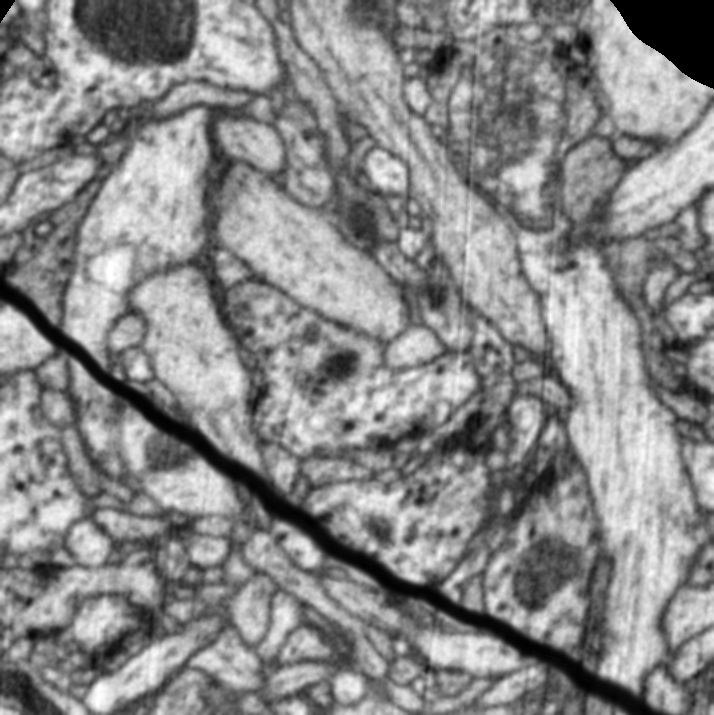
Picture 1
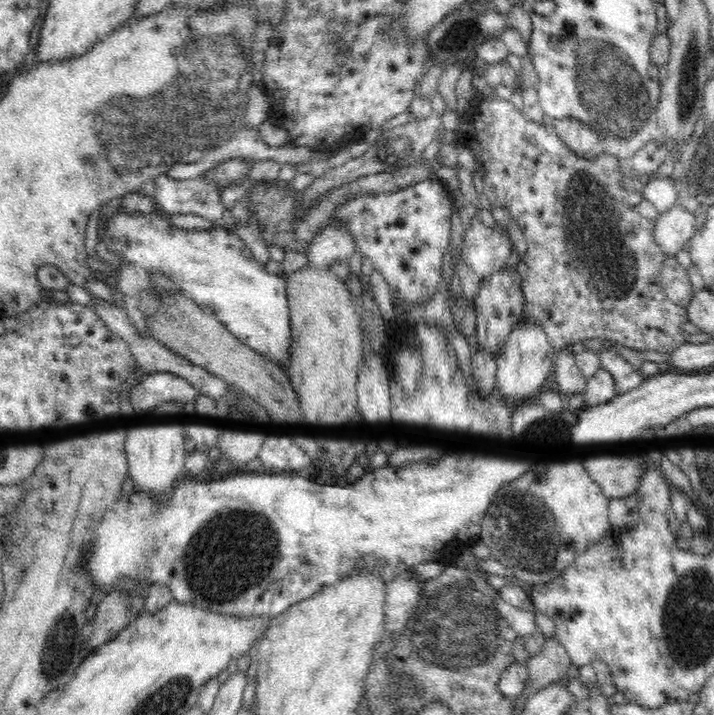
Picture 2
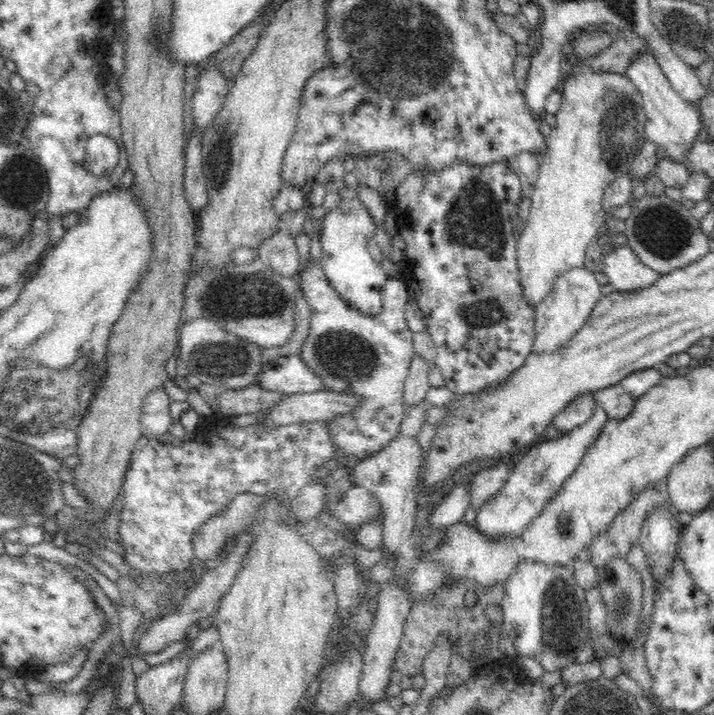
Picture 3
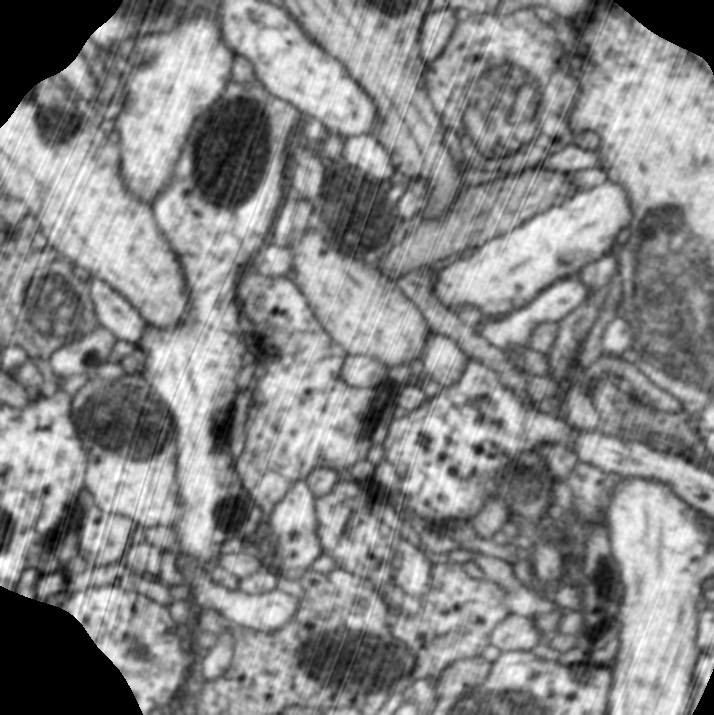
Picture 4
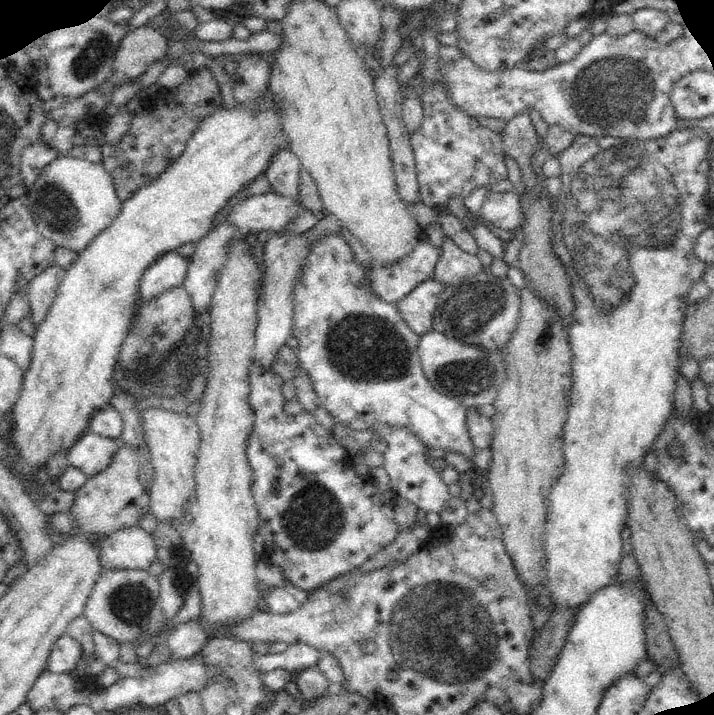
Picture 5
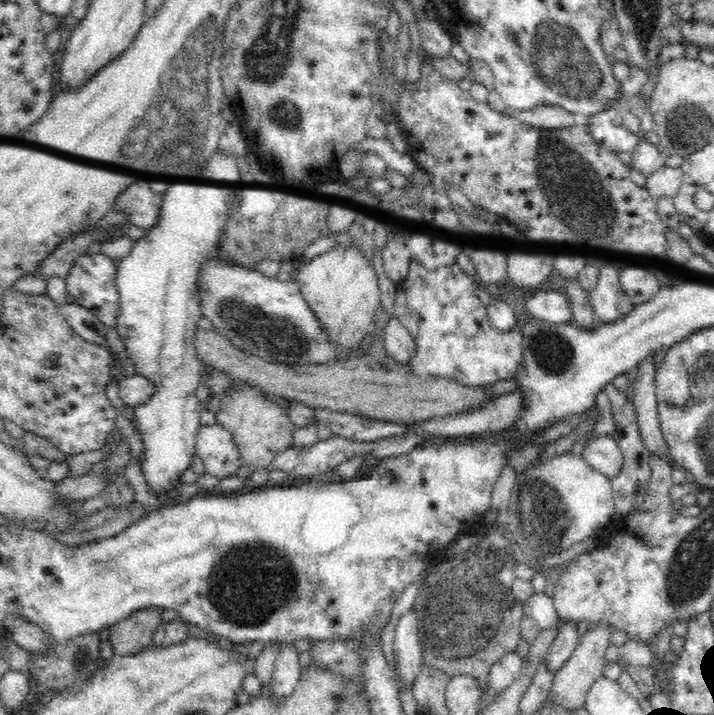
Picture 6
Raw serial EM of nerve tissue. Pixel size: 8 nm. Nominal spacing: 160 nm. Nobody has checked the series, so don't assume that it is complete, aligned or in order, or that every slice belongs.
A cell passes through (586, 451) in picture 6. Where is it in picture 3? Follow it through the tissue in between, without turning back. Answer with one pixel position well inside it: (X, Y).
(694, 484)

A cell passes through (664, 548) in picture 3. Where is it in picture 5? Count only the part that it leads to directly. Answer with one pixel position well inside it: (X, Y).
(12, 343)

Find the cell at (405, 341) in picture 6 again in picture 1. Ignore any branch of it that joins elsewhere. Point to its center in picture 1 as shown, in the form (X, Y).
(413, 346)

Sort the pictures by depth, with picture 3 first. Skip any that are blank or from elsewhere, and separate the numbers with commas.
3, 5, 1, 4, 2, 6

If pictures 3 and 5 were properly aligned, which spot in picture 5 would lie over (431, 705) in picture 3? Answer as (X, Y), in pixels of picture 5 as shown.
(150, 74)

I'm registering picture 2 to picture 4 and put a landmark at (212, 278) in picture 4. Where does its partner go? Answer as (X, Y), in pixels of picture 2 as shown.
(343, 514)

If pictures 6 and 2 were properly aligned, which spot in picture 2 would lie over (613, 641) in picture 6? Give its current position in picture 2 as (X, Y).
(614, 690)

